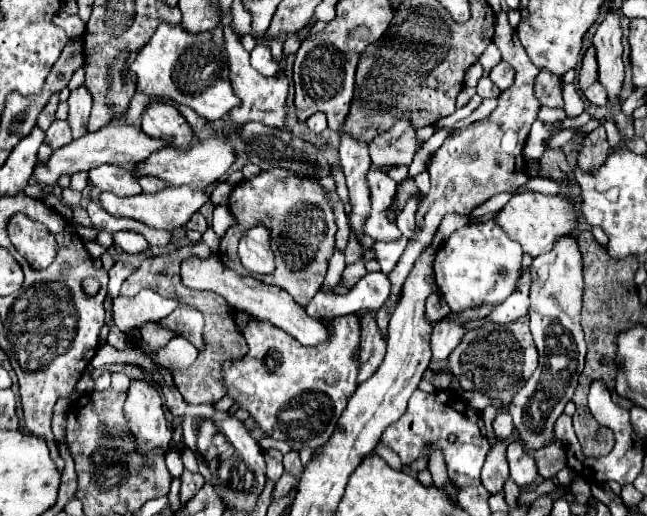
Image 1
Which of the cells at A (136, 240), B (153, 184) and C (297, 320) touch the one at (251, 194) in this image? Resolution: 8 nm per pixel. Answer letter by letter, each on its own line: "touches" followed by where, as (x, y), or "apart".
A: apart
B: apart
C: touches (279, 287)

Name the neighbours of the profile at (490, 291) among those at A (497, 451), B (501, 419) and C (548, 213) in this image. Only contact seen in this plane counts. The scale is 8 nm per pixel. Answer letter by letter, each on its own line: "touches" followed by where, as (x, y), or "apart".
A: apart
B: apart
C: touches (508, 235)

